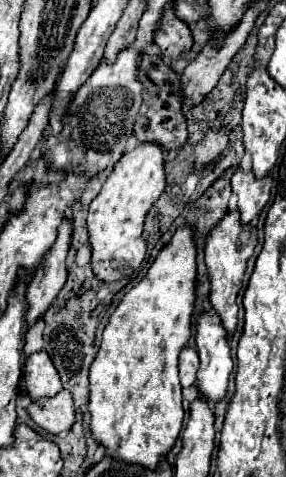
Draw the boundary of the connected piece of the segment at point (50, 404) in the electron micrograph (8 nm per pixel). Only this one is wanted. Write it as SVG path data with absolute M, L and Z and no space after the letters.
M61 390L53 398L33 402L27 412L49 434L67 432L75 422L75 406L69 390Z

